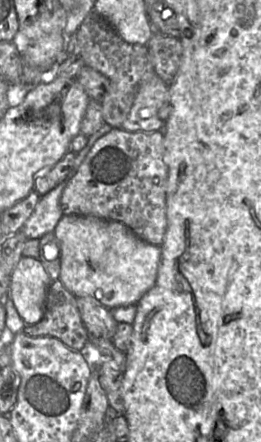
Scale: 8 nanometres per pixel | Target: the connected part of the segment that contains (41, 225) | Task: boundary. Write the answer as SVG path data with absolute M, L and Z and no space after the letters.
M67 181L60 183L49 193L40 197L31 217L20 230L28 239L40 239L54 230L64 216L60 199Z

